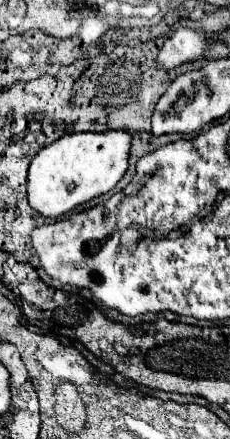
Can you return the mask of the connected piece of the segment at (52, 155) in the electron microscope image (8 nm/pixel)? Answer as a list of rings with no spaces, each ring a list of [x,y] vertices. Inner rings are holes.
[[[110,129],[104,133],[68,133],[42,147],[30,163],[28,201],[44,217],[60,217],[86,201],[108,193],[126,173],[132,133]]]

